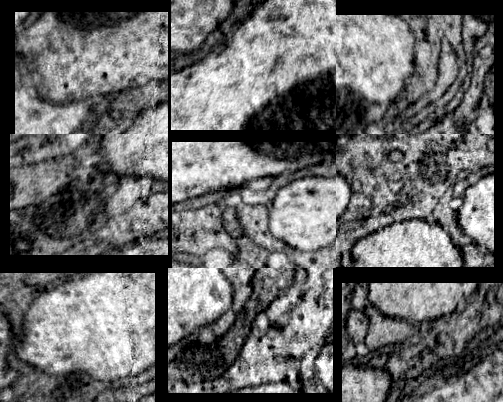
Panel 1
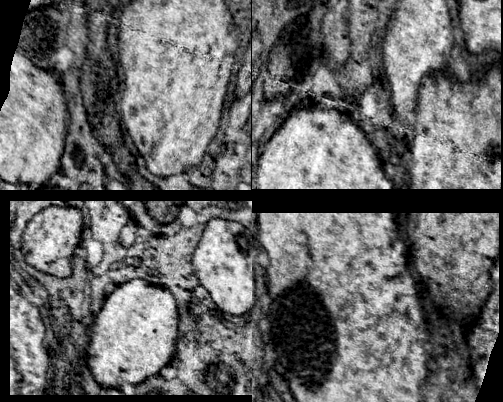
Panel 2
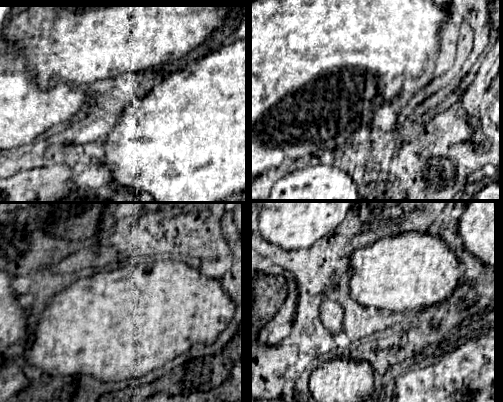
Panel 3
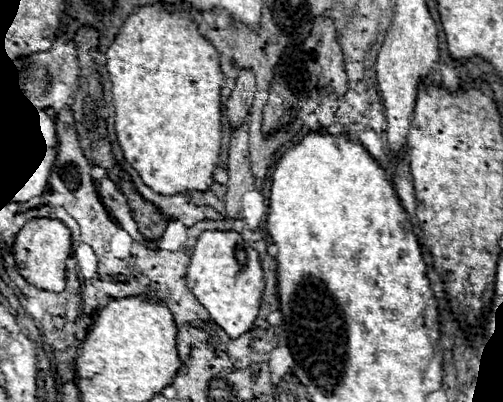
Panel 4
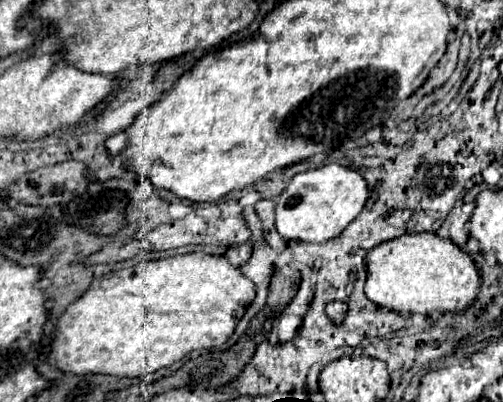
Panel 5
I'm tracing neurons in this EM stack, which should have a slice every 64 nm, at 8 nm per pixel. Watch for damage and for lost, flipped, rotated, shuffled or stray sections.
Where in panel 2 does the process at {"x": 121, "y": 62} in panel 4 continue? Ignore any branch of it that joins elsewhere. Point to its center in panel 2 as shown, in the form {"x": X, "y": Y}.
{"x": 179, "y": 58}

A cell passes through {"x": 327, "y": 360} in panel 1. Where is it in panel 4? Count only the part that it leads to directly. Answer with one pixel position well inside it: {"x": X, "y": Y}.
{"x": 42, "y": 247}

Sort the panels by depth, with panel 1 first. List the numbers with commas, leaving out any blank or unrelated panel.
1, 3, 5, 2, 4

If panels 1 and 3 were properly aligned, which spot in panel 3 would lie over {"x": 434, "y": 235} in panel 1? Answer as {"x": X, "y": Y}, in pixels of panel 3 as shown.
{"x": 432, "y": 244}

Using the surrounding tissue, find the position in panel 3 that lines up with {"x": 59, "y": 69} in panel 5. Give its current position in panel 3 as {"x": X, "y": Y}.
{"x": 48, "y": 77}

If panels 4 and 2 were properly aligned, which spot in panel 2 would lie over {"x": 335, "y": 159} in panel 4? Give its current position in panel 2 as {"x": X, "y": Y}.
{"x": 327, "y": 152}

